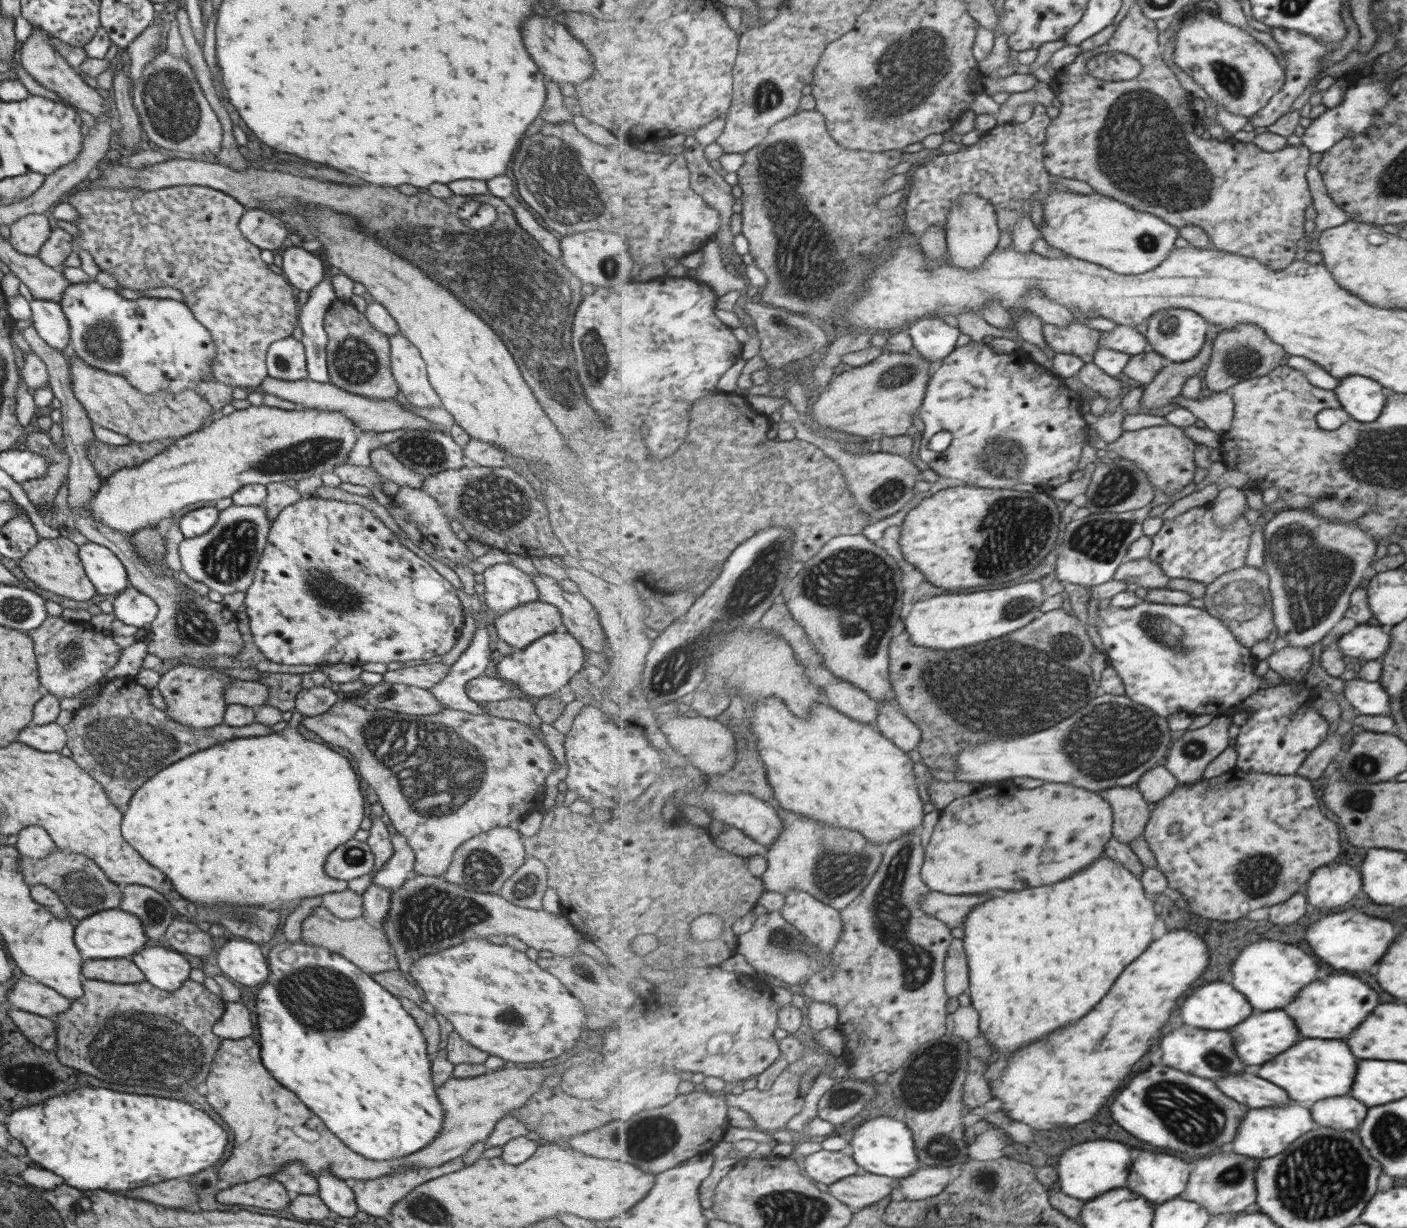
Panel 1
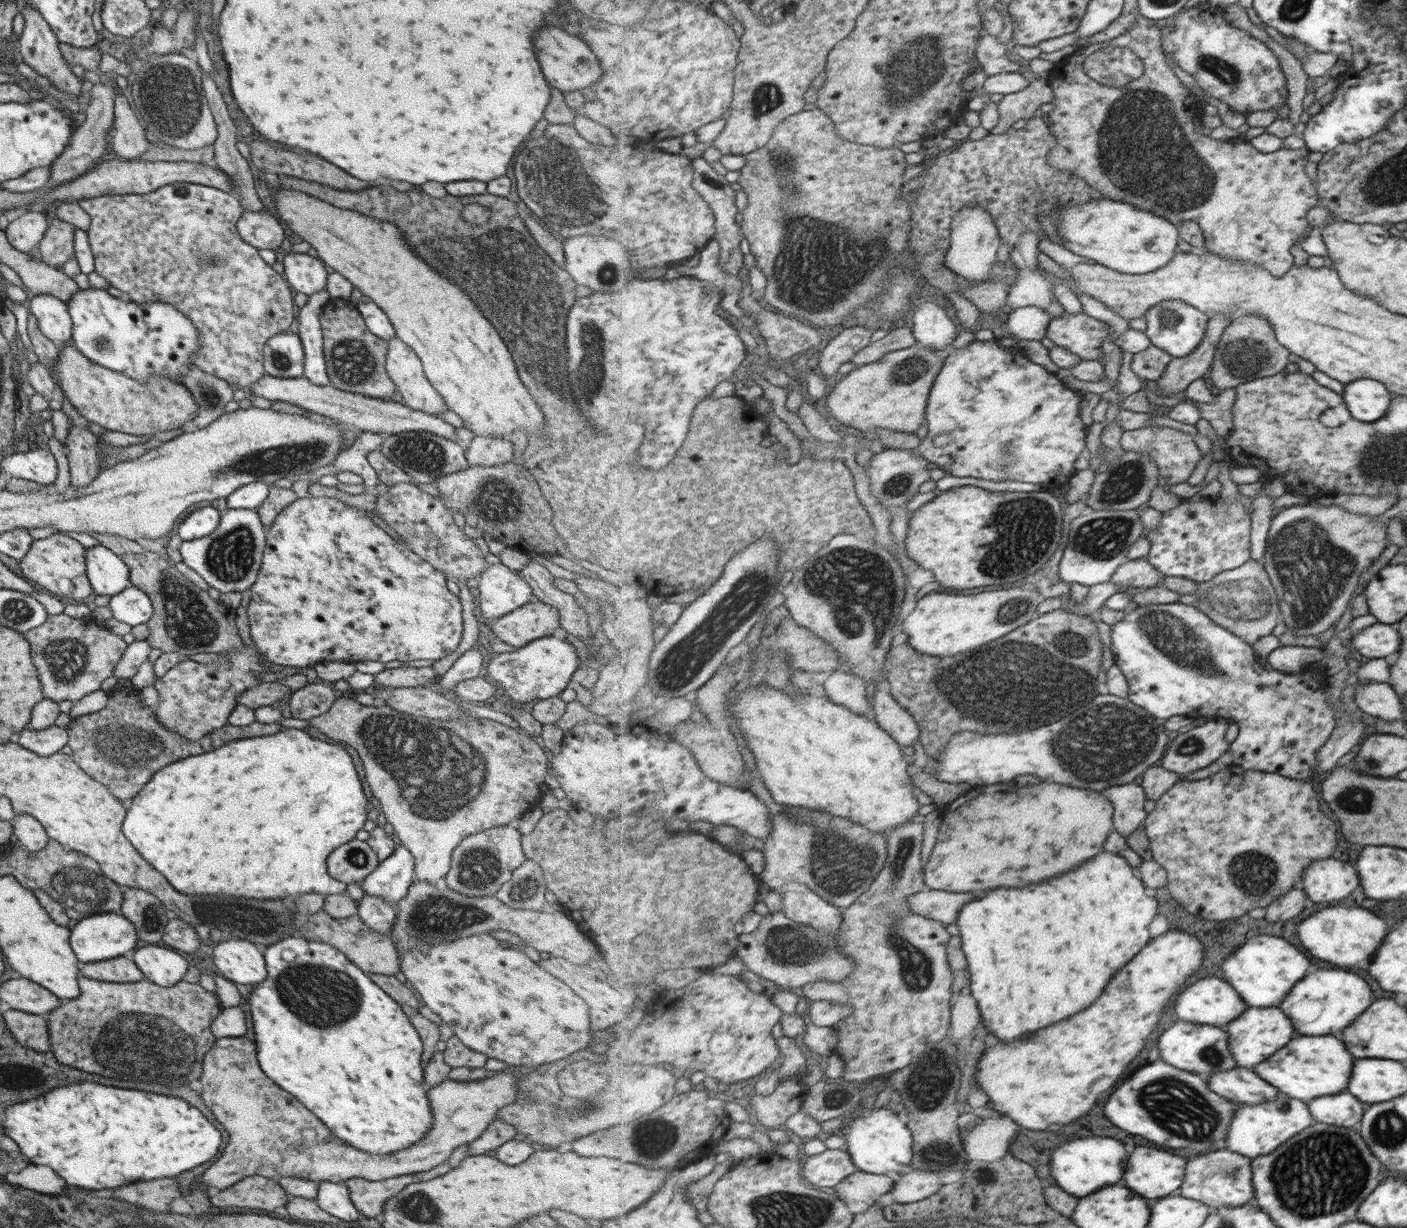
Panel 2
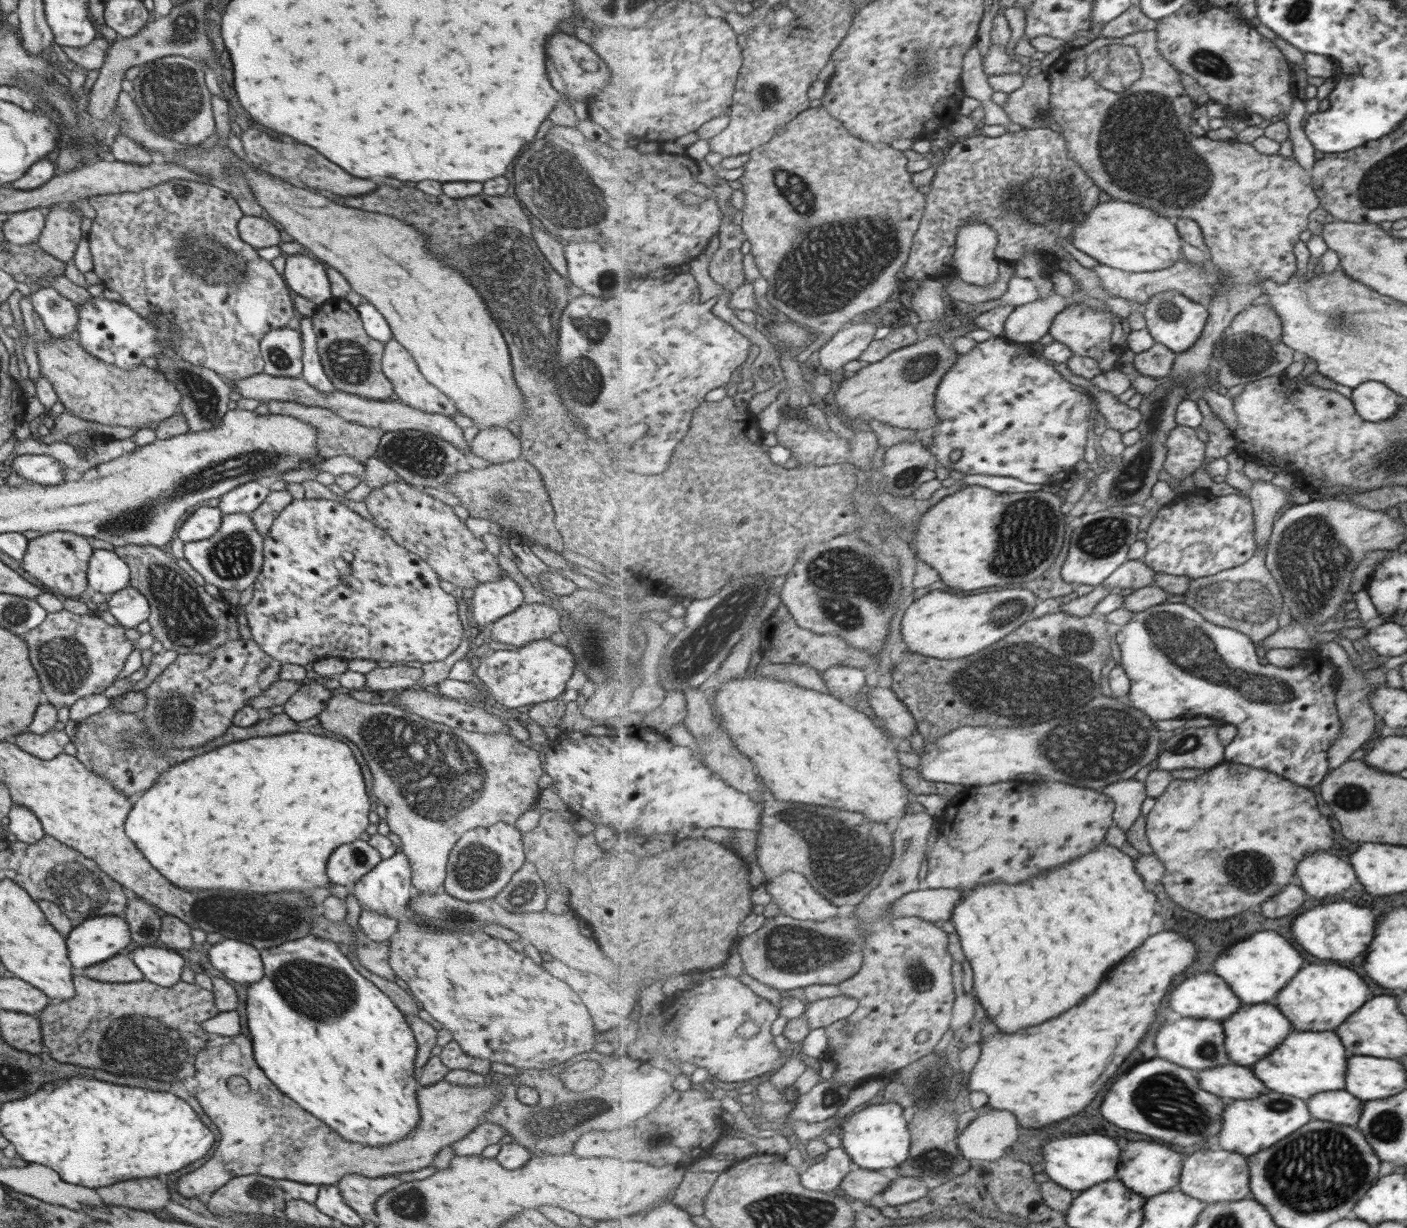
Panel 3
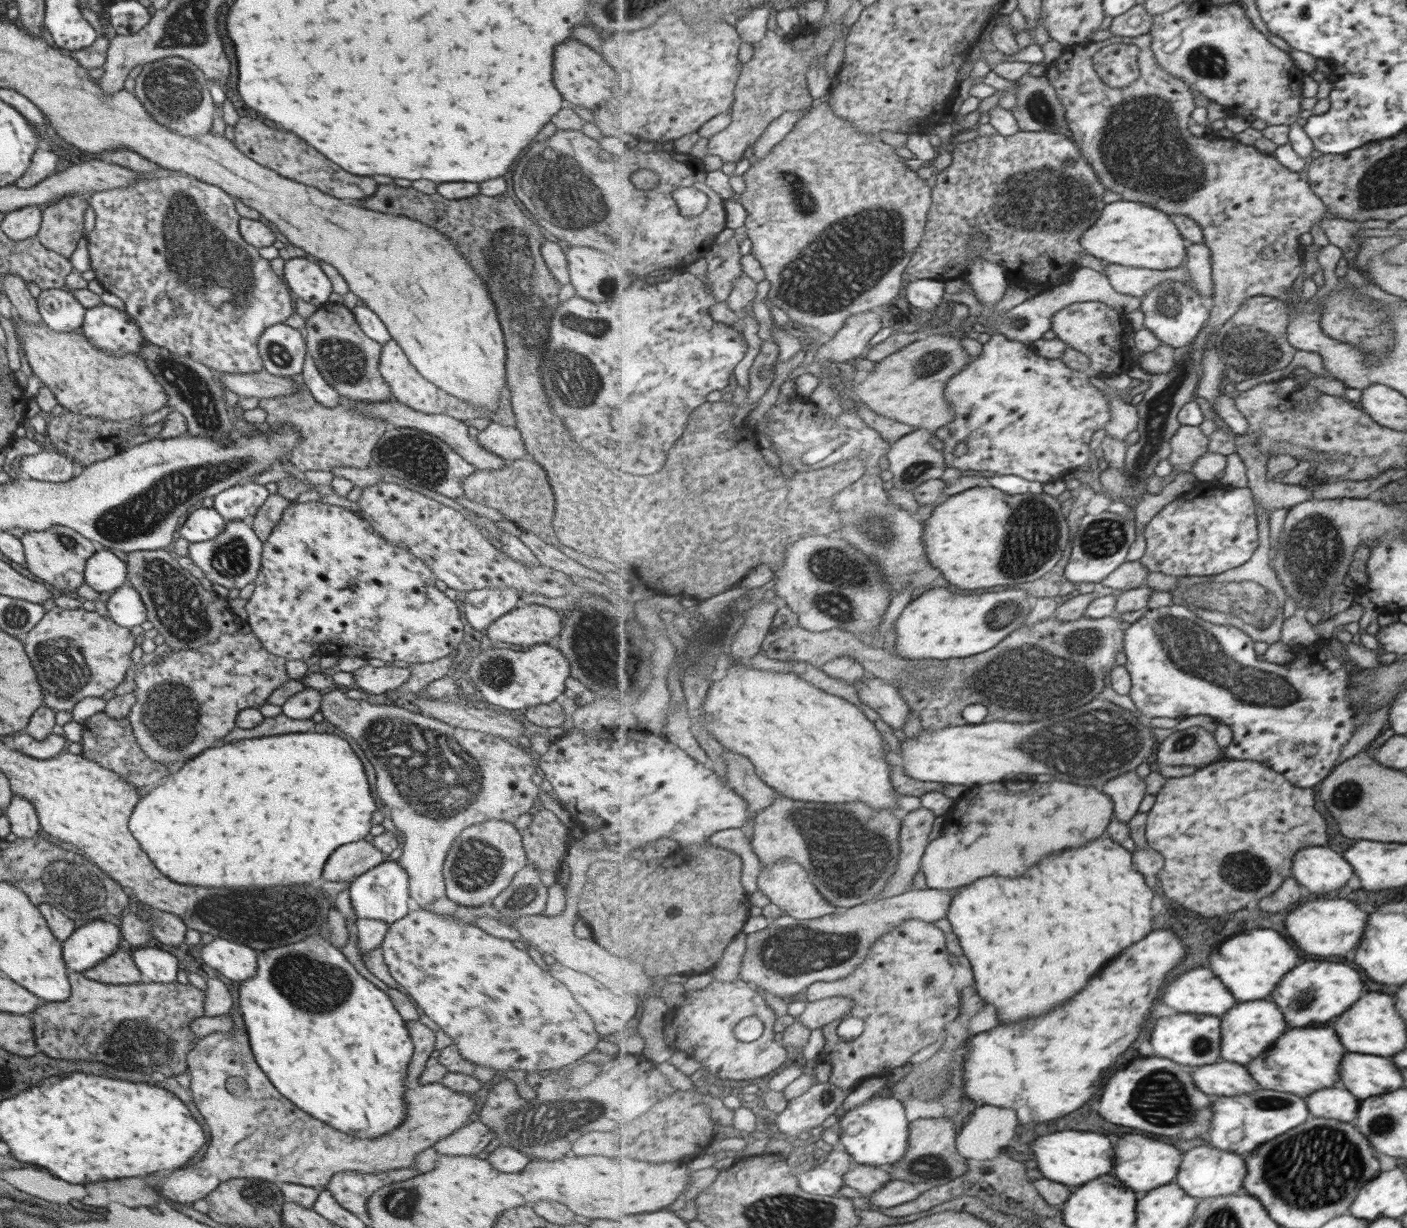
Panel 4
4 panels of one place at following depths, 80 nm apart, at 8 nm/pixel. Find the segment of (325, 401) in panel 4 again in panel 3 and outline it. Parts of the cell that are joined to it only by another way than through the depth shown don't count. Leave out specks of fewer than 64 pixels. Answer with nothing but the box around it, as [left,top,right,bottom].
[298,316,335,394]

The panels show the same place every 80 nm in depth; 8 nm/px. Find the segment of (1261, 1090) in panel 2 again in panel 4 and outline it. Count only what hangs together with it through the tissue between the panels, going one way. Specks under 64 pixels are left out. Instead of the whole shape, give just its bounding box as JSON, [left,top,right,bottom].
[1193,1062,1259,1096]

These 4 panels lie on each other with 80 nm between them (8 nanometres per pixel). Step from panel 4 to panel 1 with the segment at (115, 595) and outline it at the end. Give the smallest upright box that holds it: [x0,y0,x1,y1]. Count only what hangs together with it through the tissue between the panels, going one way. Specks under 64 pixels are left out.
[111,587,158,628]

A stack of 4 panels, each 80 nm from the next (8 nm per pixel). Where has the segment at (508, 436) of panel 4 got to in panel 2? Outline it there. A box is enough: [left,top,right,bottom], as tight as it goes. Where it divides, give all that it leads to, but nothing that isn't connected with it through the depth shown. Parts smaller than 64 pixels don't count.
[464,437,513,467]

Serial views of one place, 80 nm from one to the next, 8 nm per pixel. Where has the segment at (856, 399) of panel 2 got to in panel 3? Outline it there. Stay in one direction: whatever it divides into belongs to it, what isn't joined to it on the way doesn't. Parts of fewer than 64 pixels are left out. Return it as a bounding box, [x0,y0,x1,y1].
[835,336,960,433]

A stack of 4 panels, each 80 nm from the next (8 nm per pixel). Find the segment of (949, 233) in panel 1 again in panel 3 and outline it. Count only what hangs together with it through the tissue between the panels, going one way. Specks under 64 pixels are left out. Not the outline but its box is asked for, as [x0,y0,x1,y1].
[957,220,999,286]

